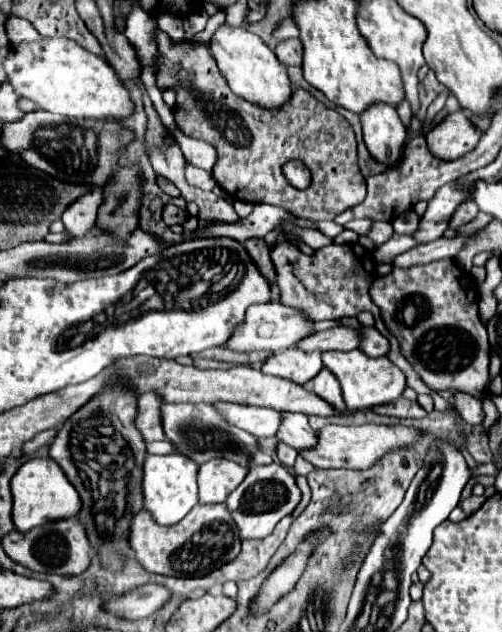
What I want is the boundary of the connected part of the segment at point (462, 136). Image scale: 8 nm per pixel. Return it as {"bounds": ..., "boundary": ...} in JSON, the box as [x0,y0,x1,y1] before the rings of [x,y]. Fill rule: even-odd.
{"bounds":[425,112,481,160],"boundary":[[[453,112],[425,138],[433,156],[441,160],[455,160],[457,156],[465,156],[477,146],[481,130],[469,120],[465,112]]]}

